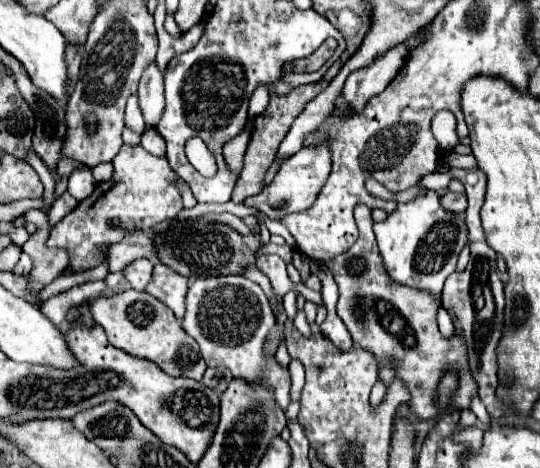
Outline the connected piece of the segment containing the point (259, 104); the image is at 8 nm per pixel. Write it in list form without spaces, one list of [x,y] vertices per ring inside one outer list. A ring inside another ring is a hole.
[[[257,85],[259,89],[251,95],[251,99],[249,99],[248,106],[248,116],[253,119],[255,115],[259,115],[265,107],[267,107],[267,103],[269,103],[269,91],[267,89],[263,89],[265,85]]]

